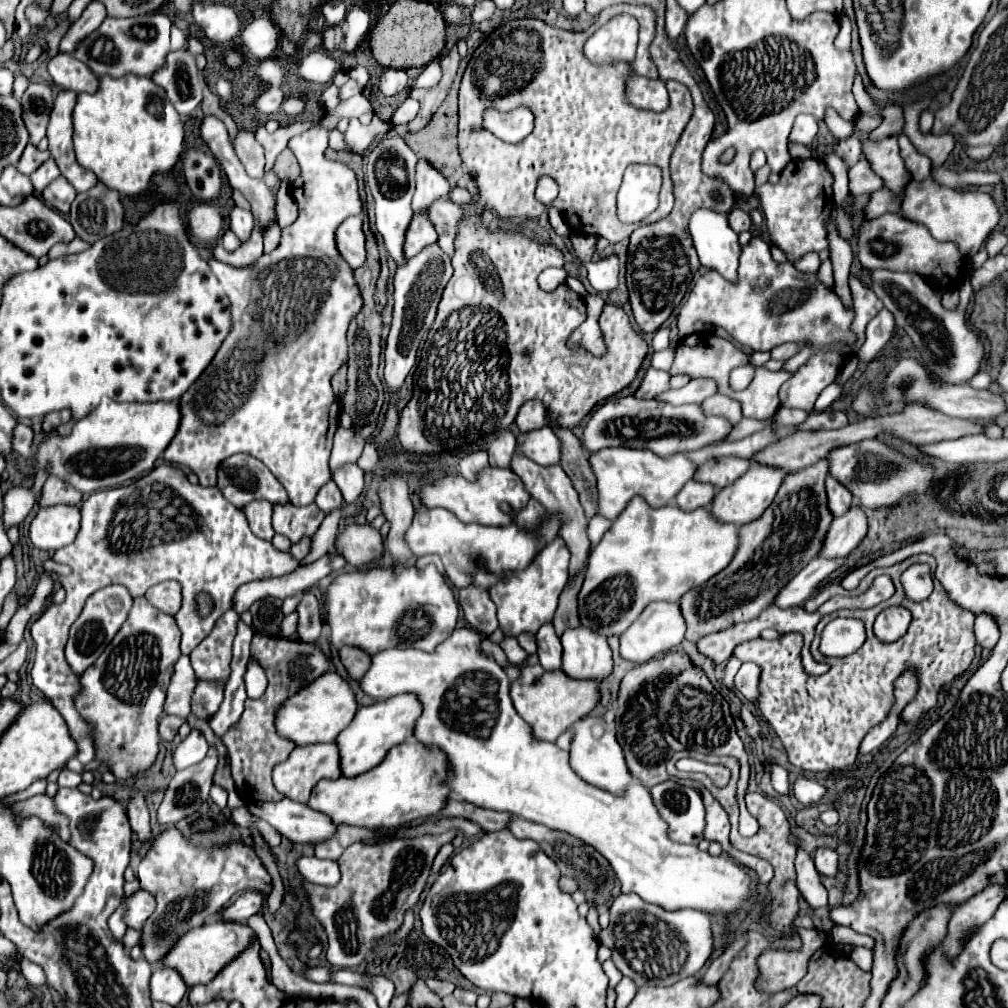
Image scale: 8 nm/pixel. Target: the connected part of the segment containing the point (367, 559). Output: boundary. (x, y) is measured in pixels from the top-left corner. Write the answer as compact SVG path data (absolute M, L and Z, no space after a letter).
M346 523L336 539L336 547L348 565L360 569L374 565L384 555L384 537L370 525Z

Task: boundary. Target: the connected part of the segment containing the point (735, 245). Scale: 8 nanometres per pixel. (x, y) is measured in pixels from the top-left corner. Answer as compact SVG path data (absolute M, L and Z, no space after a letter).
M698 209L690 219L690 233L694 239L694 249L698 251L700 263L706 269L718 271L724 279L730 283L738 283L738 257L740 257L740 245L745 246L752 238L750 232L734 235L734 231L728 225L728 217L722 213L714 213L710 209Z

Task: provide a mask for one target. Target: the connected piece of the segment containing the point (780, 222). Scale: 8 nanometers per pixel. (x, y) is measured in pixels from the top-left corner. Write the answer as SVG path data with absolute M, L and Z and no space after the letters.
M820 159L790 161L790 167L782 171L778 185L756 187L756 195L762 205L770 239L776 247L784 249L788 261L794 263L804 253L828 249L824 221L832 213L832 173Z

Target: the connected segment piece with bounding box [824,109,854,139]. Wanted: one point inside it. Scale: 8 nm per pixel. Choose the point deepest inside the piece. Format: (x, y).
(839, 127)

